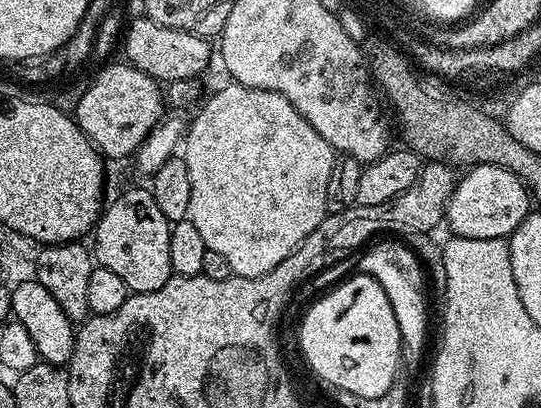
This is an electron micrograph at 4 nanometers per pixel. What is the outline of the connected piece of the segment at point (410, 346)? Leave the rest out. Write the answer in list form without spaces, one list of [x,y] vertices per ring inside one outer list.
[[[376,242],[368,246],[362,252],[363,260],[360,261],[358,270],[364,275],[373,277],[377,285],[381,285],[381,289],[399,287],[399,283],[407,283],[407,287],[415,287],[411,295],[407,295],[407,291],[399,291],[399,295],[391,295],[391,291],[385,291],[385,297],[389,297],[389,305],[393,305],[393,317],[397,317],[397,329],[401,329],[402,362],[415,363],[422,357],[423,350],[427,347],[427,295],[423,271],[419,268],[418,257],[403,244],[406,242],[387,242],[391,243]]]

